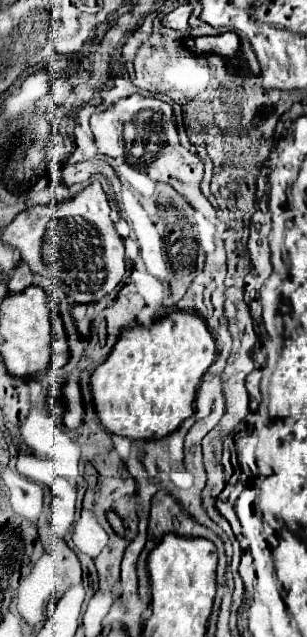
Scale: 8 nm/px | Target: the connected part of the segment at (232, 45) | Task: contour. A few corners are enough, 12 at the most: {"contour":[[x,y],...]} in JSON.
{"contour":[[232,31],[220,35],[186,37],[194,51],[208,51],[226,59],[238,57],[240,41]]}

